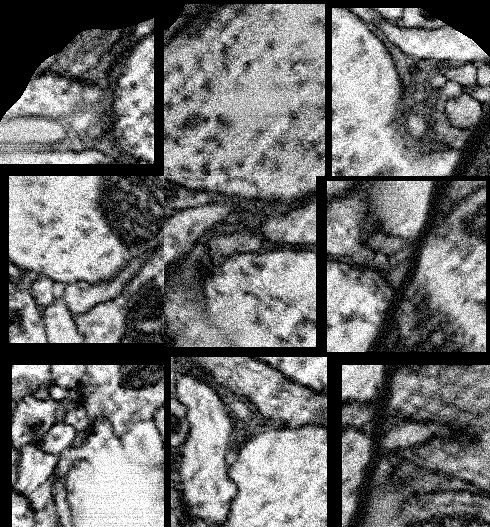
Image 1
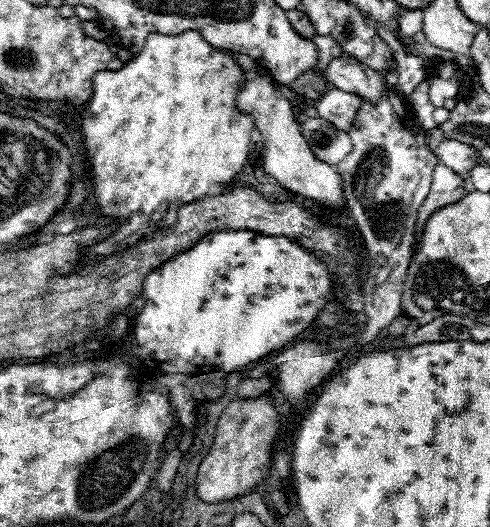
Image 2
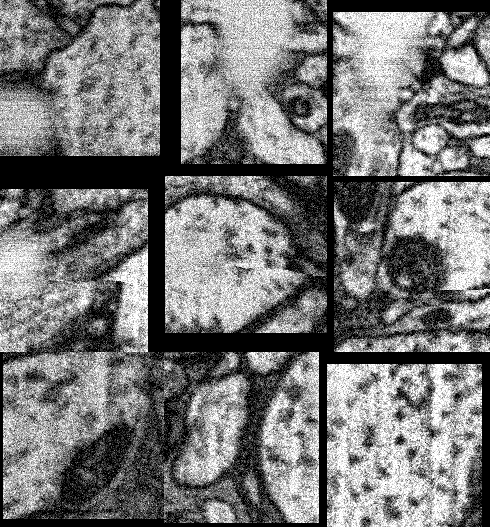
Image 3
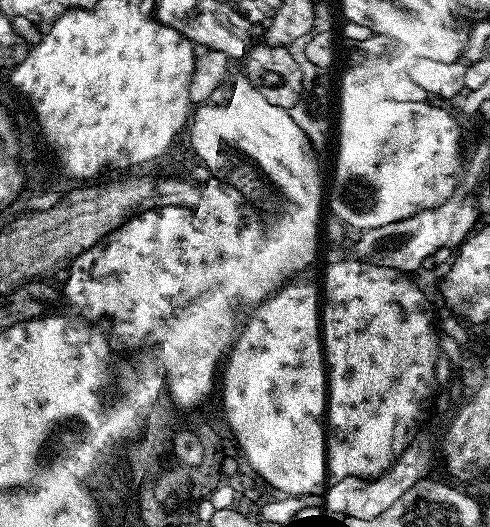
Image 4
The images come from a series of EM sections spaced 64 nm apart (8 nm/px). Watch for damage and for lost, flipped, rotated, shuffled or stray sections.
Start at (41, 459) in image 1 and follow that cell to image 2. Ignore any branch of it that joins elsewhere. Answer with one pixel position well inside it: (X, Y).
(416, 43)

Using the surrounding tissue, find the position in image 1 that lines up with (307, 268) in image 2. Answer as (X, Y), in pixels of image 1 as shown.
(226, 307)

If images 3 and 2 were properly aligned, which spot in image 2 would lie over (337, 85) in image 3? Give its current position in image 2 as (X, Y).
(375, 97)

